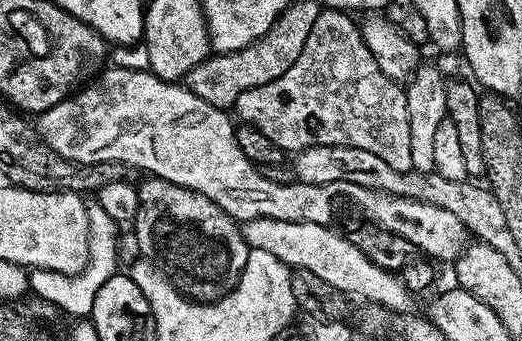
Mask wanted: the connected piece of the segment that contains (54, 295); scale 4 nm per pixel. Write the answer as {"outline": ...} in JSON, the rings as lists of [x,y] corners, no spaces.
{"outline":[[[96,201],[87,205],[88,219],[88,263],[77,275],[65,275],[55,270],[34,268],[30,272],[30,290],[60,312],[81,319],[90,316],[93,311],[95,296],[111,276],[118,274],[119,267],[119,224],[111,219]]]}

